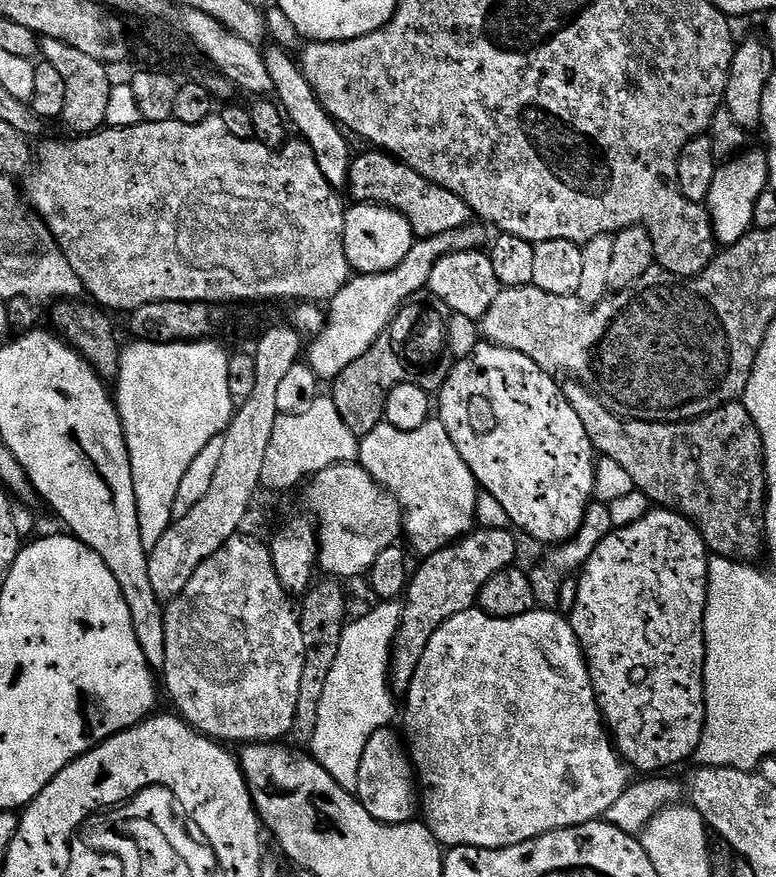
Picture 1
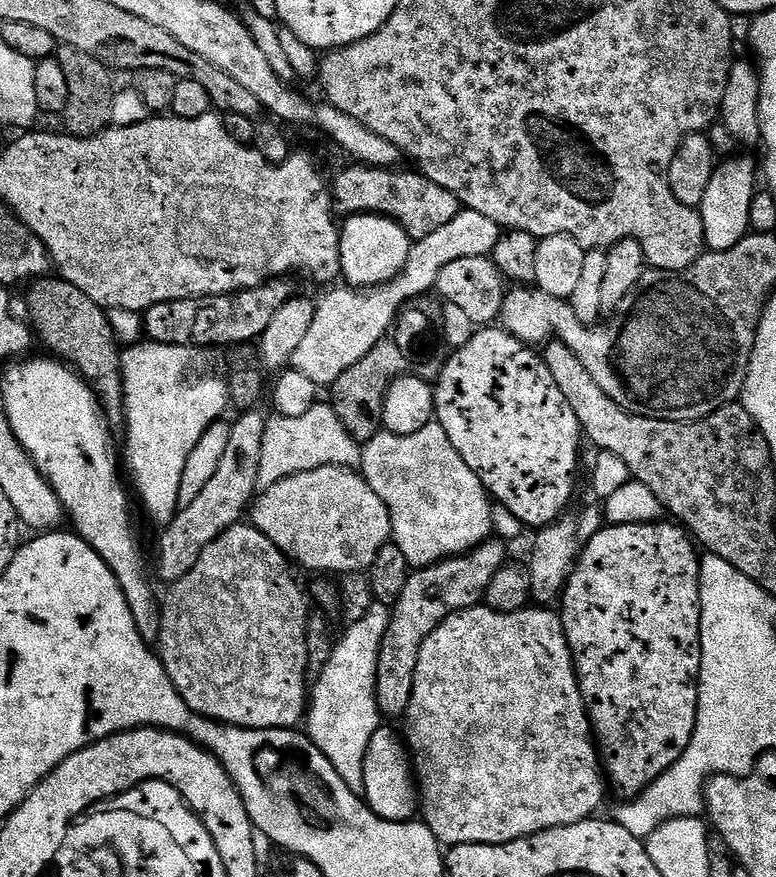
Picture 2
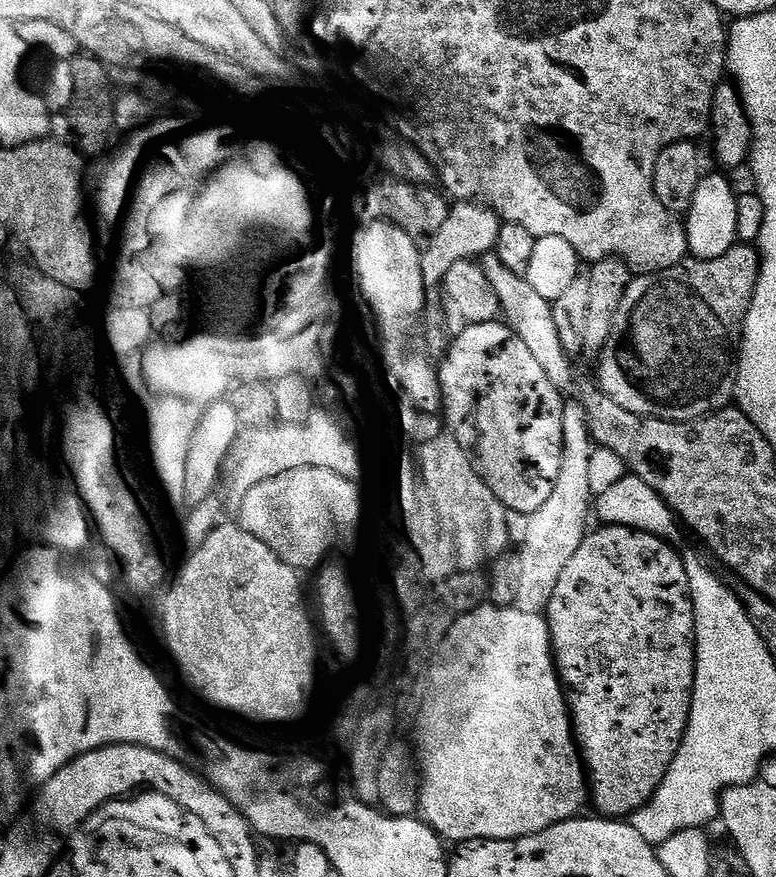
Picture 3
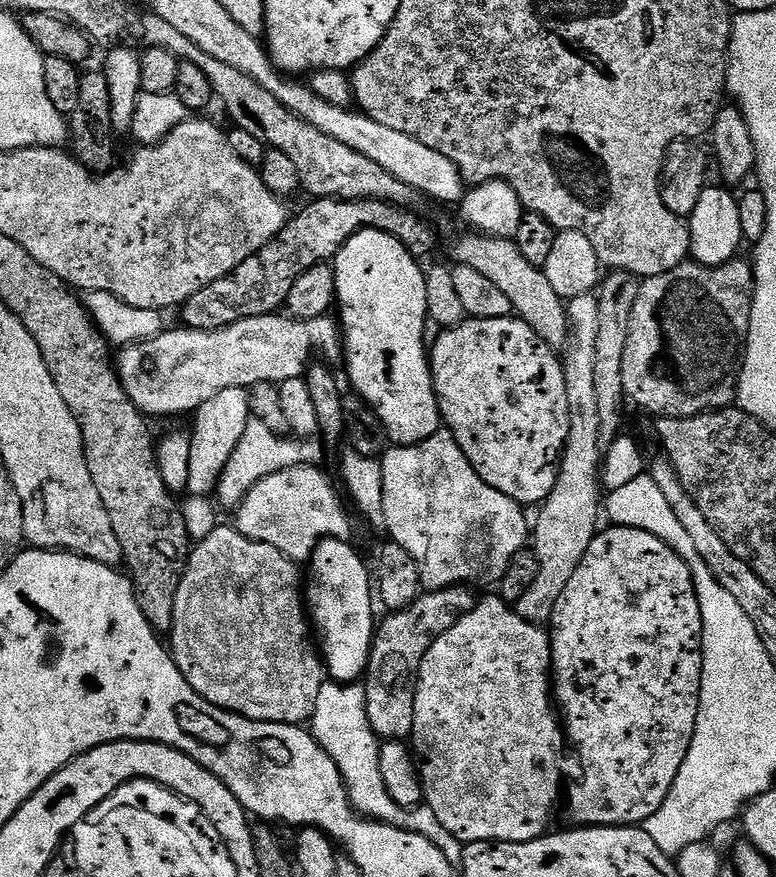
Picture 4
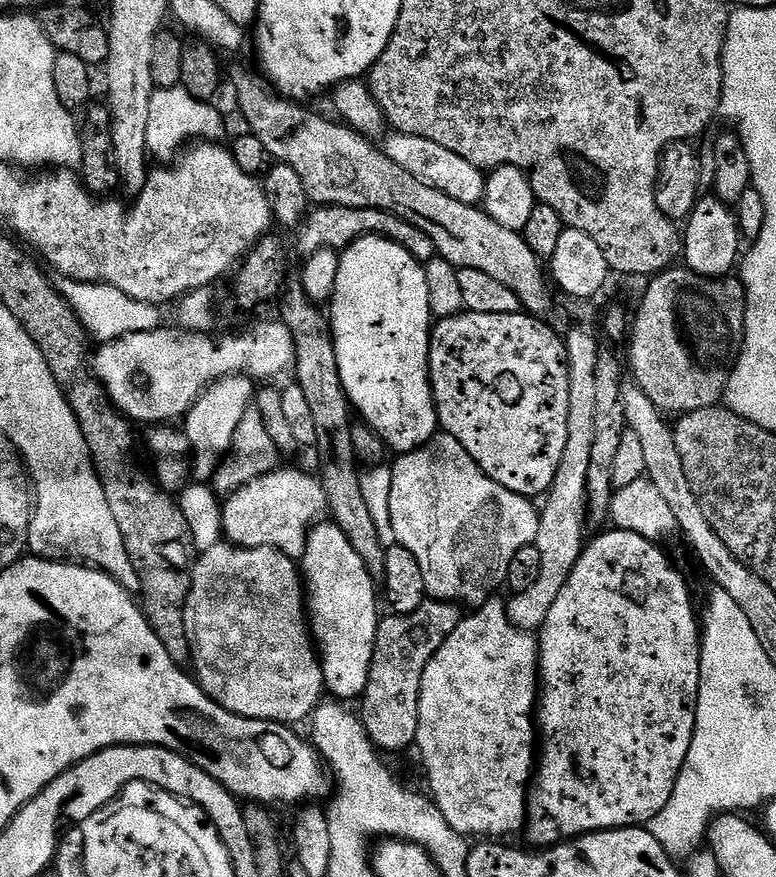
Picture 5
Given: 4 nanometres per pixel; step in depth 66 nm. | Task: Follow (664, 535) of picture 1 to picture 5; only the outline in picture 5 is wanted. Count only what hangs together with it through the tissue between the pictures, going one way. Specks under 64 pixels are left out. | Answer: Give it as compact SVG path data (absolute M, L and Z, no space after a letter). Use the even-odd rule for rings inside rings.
M611 530L604 532L597 540L589 539L584 545L584 551L580 553L578 562L566 578L566 586L562 586L562 594L554 598L554 606L550 606L550 614L546 614L546 622L538 629L538 643L540 646L540 678L538 681L538 763L534 769L534 779L530 785L528 802L526 805L526 833L528 840L537 849L553 848L556 844L562 844L566 840L574 840L578 836L587 836L590 832L602 832L610 828L634 828L641 822L652 820L658 814L662 814L662 806L670 802L670 794L674 794L674 786L678 782L678 774L686 762L686 754L690 754L690 742L694 738L694 726L696 725L696 707L698 706L698 694L700 693L700 642L702 628L698 623L698 612L692 609L692 596L688 593L688 584L684 576L668 561L668 556L663 552L661 545L647 540L641 534L632 532Z

